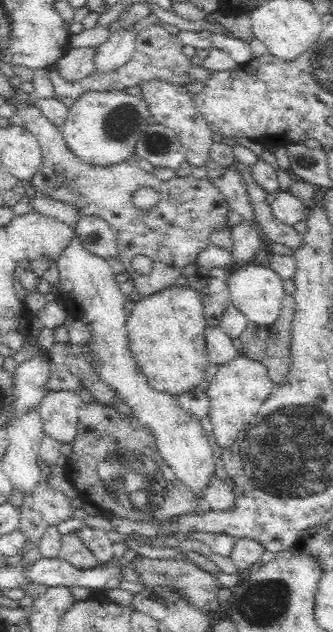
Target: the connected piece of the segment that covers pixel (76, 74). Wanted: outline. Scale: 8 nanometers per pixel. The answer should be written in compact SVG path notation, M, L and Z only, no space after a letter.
M68 48L55 63L57 74L70 83L88 78L95 72L94 54L94 48Z

